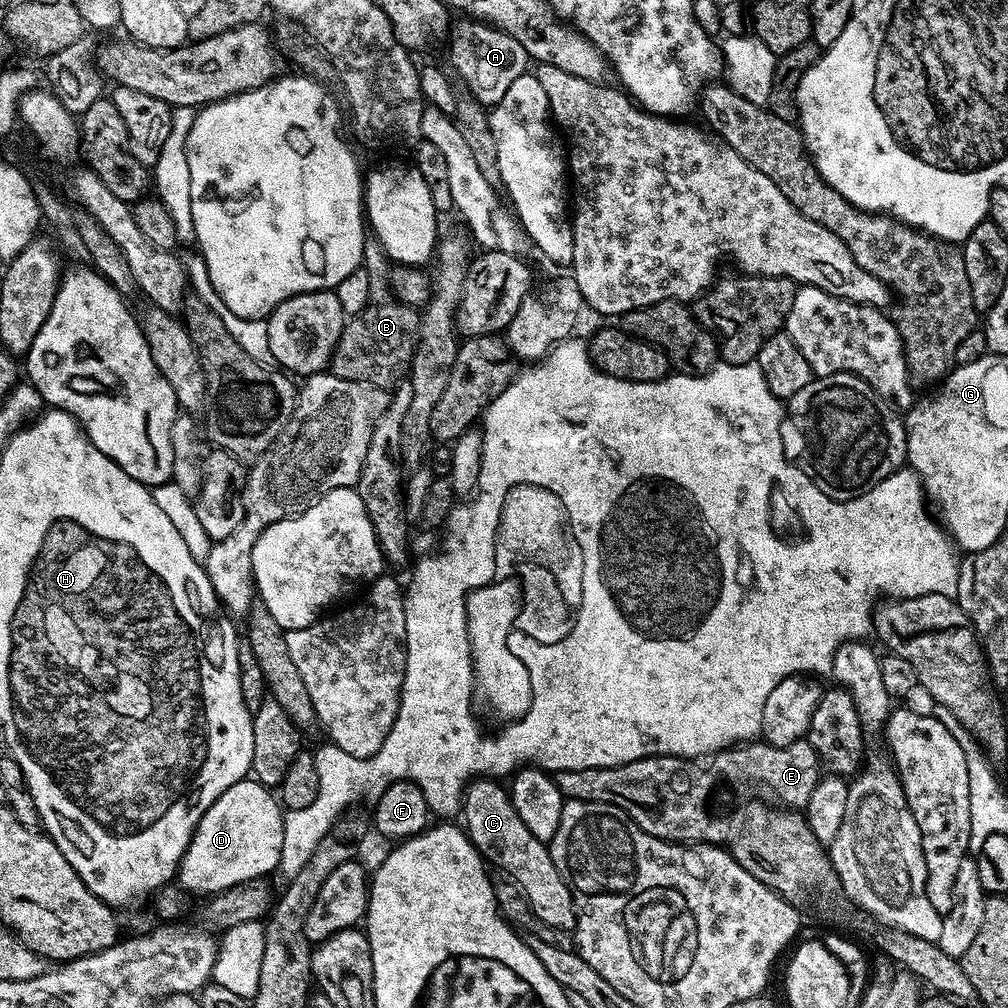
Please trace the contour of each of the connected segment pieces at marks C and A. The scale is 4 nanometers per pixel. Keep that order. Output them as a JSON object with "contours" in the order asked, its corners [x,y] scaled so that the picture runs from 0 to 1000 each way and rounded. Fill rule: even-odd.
{"contours":[[[[469,773],[460,784],[458,795],[458,814],[468,837],[485,858],[493,857],[499,868],[505,869],[522,887],[530,907],[538,911],[542,919],[553,923],[570,922],[571,897],[567,893],[567,885],[560,873],[559,867],[550,859],[548,849],[544,845],[544,837],[530,831],[526,823],[522,823],[518,812],[514,812],[514,804],[510,804],[505,783],[500,782],[495,773]]],[[[457,17],[447,25],[445,46],[450,67],[462,85],[461,90],[481,107],[491,106],[507,82],[521,74],[524,63],[526,65],[522,50],[506,34],[467,17]]]]}

